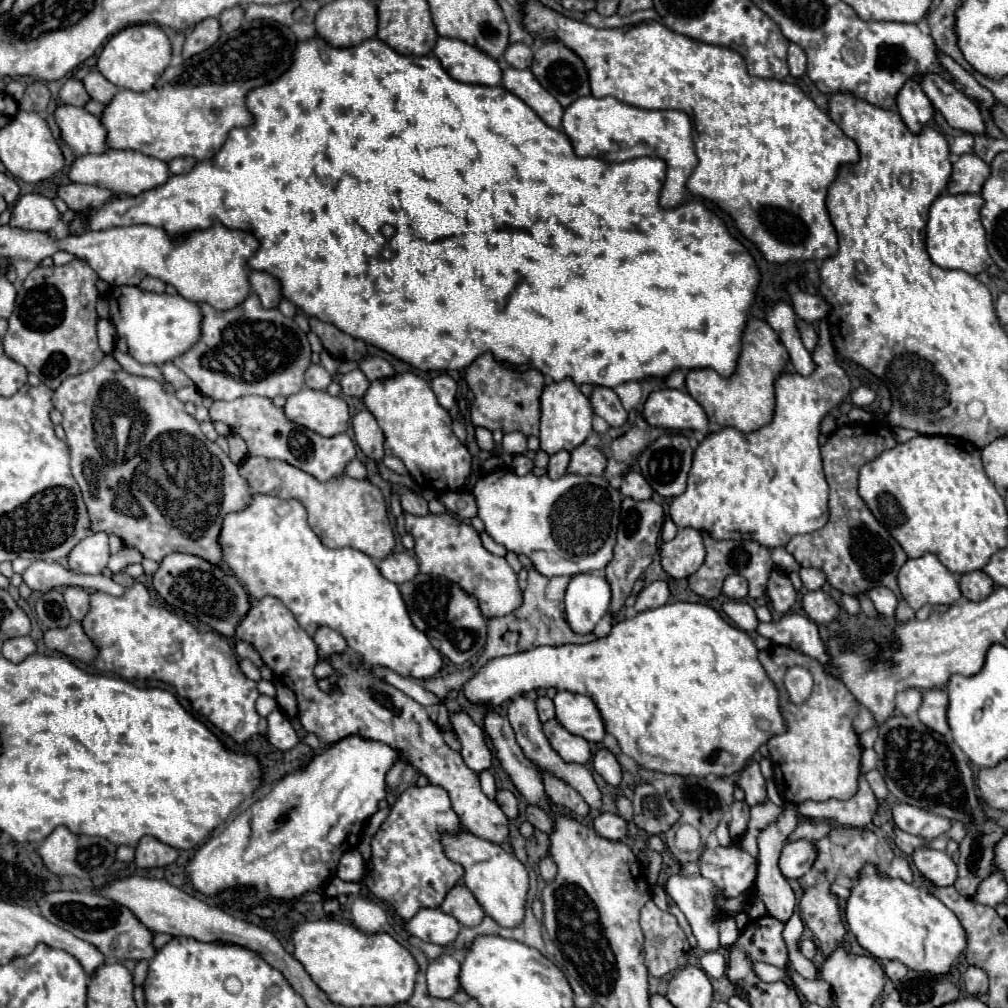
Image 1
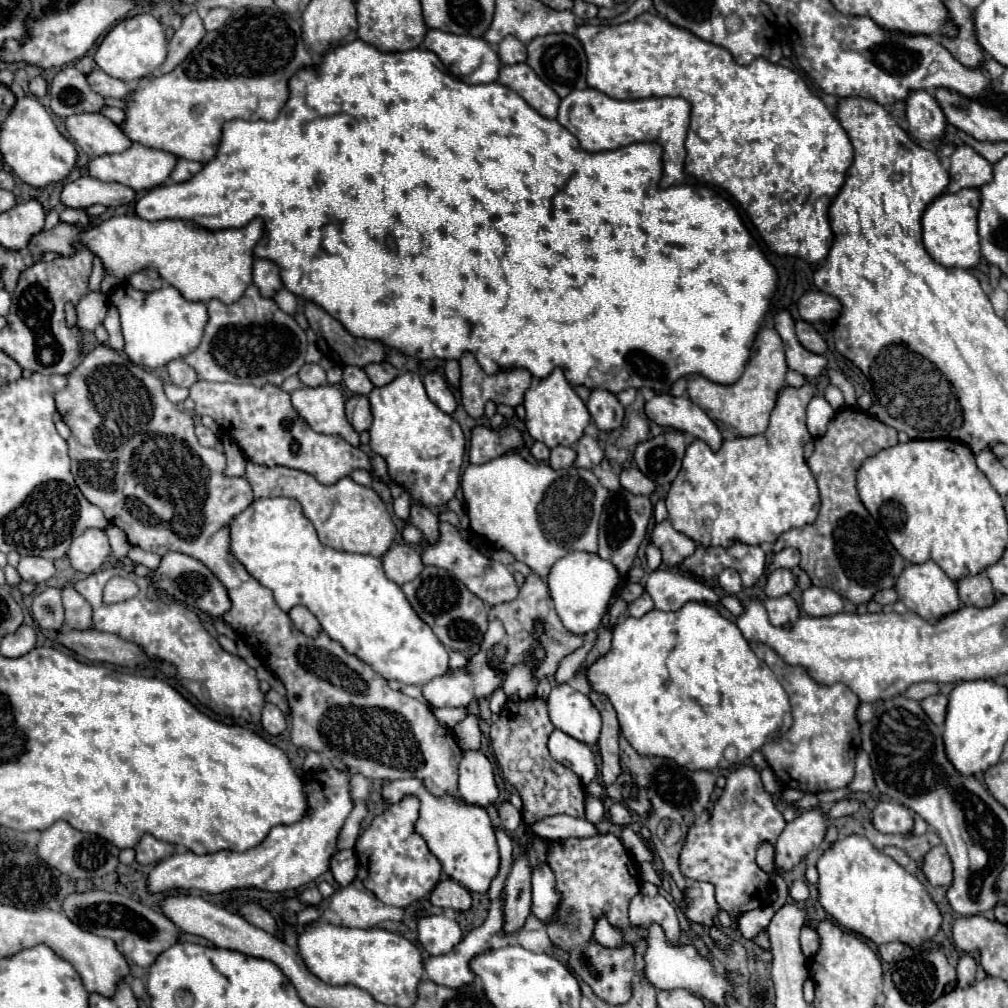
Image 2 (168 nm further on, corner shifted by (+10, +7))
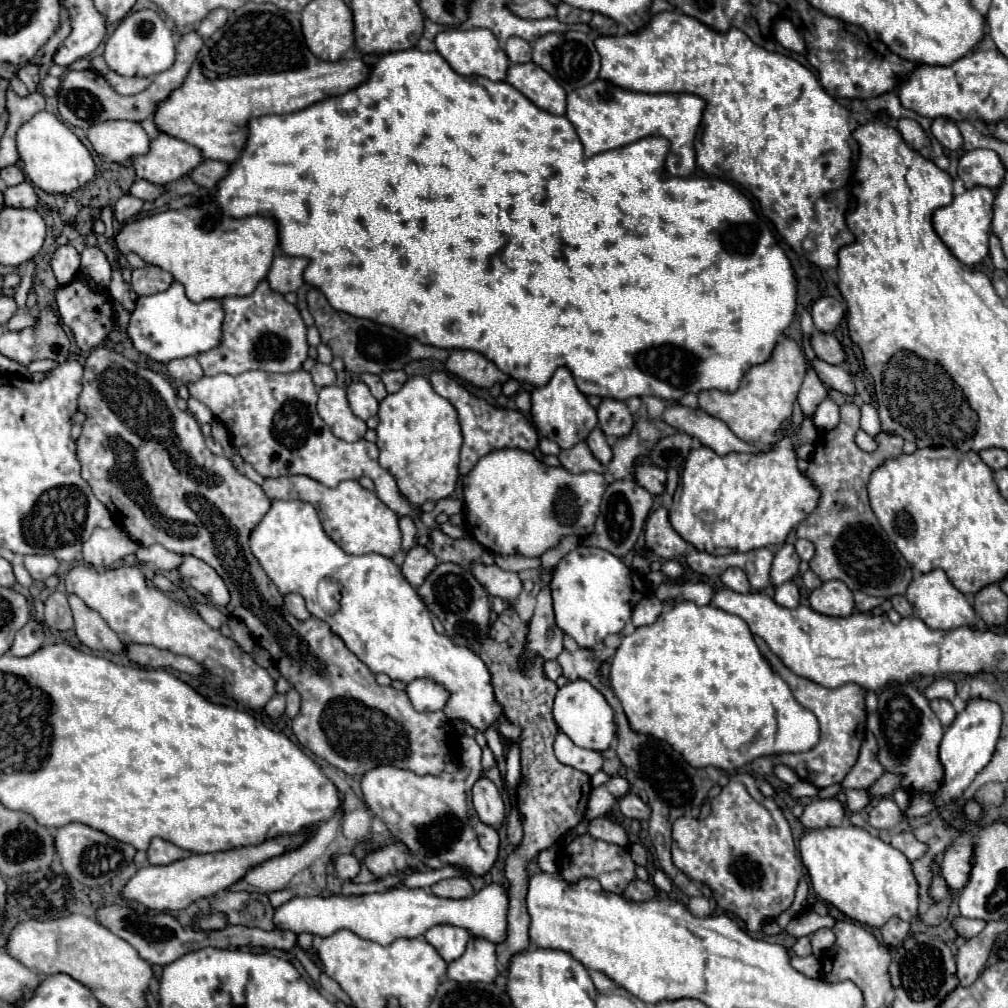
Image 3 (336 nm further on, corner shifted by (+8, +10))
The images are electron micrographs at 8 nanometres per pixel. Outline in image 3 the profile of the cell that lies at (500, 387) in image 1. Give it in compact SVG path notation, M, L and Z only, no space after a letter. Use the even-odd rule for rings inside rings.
M453 349L449 353L449 359L445 361L447 371L453 375L459 375L461 379L477 385L477 387L493 387L493 383L501 381L505 383L509 377L501 373L495 363L487 361L481 353L475 351L463 351L463 349Z

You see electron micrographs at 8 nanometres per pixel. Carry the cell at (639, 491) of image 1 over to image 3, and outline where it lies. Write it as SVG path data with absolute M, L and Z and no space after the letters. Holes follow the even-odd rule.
M641 465L635 469L635 479L639 481L639 485L643 485L651 495L661 495L665 493L665 481L667 475L663 469L655 467L655 465Z

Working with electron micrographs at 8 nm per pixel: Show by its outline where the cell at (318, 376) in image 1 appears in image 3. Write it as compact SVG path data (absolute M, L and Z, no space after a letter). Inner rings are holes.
M315 363L315 367L311 369L311 375L313 375L313 383L317 387L327 387L327 385L333 385L337 375L333 371L331 365L325 365L325 363Z

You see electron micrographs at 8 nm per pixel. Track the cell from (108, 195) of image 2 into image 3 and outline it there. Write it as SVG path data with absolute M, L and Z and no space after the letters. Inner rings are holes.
M139 179L131 185L131 195L133 197L139 197L143 201L155 201L157 197L161 197L165 193L165 187L161 185L155 185L155 183L149 183L145 179Z

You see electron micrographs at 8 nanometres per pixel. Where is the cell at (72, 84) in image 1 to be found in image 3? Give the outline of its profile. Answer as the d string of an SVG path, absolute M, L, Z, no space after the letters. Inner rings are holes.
M197 33L183 35L177 43L177 59L175 59L173 67L155 75L153 83L143 93L129 95L129 97L115 93L111 89L111 85L105 81L105 77L93 69L69 71L67 75L63 75L63 83L59 89L59 113L67 123L71 123L73 127L79 127L79 129L89 129L89 125L99 125L99 123L117 121L117 119L129 119L129 121L151 119L157 111L157 105L163 103L165 99L169 99L169 95L183 85L201 47L203 47L203 39Z

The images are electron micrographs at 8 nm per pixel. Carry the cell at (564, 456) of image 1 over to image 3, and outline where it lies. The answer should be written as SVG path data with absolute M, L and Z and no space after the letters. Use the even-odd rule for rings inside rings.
M579 443L579 445L575 445L575 447L567 449L567 451L561 451L559 461L571 473L583 473L583 471L603 473L605 471L605 467L593 457L591 449L585 443Z

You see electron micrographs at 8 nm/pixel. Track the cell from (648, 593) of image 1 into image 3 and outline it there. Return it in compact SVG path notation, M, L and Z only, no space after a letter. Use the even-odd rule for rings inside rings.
M649 595L645 597L635 609L633 609L633 617L631 617L631 623L635 627L643 627L643 625L653 625L657 621L657 617L663 613L663 603L655 597L655 595Z

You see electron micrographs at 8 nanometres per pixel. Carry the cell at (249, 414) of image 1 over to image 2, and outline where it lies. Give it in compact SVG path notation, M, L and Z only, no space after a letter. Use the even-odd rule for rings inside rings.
M195 382L191 386L191 398L199 416L211 416L221 430L225 430L247 456L247 460L265 466L287 466L309 472L321 484L333 484L351 470L371 470L371 460L359 448L349 446L341 436L319 434L293 410L289 394L277 386L265 388L249 384L219 384L219 382Z

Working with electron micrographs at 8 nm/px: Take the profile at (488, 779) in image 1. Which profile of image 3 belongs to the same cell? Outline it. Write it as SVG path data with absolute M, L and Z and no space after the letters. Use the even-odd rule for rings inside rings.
M473 937L467 943L467 949L459 961L449 963L447 977L453 981L463 983L493 983L497 977L497 957L495 957L495 945L487 939Z

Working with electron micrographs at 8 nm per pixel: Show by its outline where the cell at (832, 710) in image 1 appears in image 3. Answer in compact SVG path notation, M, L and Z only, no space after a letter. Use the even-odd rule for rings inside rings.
M771 657L769 663L781 675L781 679L789 685L795 699L817 717L819 727L821 727L821 741L807 753L789 753L789 755L773 755L773 757L757 759L757 761L751 763L753 773L771 775L775 765L787 765L803 781L809 781L819 789L843 781L843 777L847 775L851 765L855 765L861 741L865 737L865 719L867 719L867 715L865 715L865 695L867 695L867 691L861 685L855 685L855 683L847 683L847 685L841 685L841 687L835 687L835 689L827 689L827 687L817 685L817 683L805 679L805 677L795 675L793 671L789 671L781 663L779 657Z

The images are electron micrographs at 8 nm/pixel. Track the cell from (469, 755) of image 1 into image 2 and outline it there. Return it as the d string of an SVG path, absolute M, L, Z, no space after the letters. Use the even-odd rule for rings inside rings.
M463 752L459 762L459 794L465 802L481 808L497 802L499 792L493 778L493 766L483 752Z

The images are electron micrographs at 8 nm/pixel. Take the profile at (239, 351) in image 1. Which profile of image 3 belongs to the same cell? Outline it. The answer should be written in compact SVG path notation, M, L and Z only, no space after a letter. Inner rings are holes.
M261 281L259 287L247 295L247 297L227 297L223 299L225 309L225 321L223 321L223 341L221 345L213 347L211 351L205 351L197 355L197 361L201 363L205 375L215 373L229 373L229 375L241 375L249 369L261 369L261 371L273 371L273 373L291 373L301 369L303 361L307 359L307 327L297 311L295 305L287 303L281 293L275 293L267 281Z

